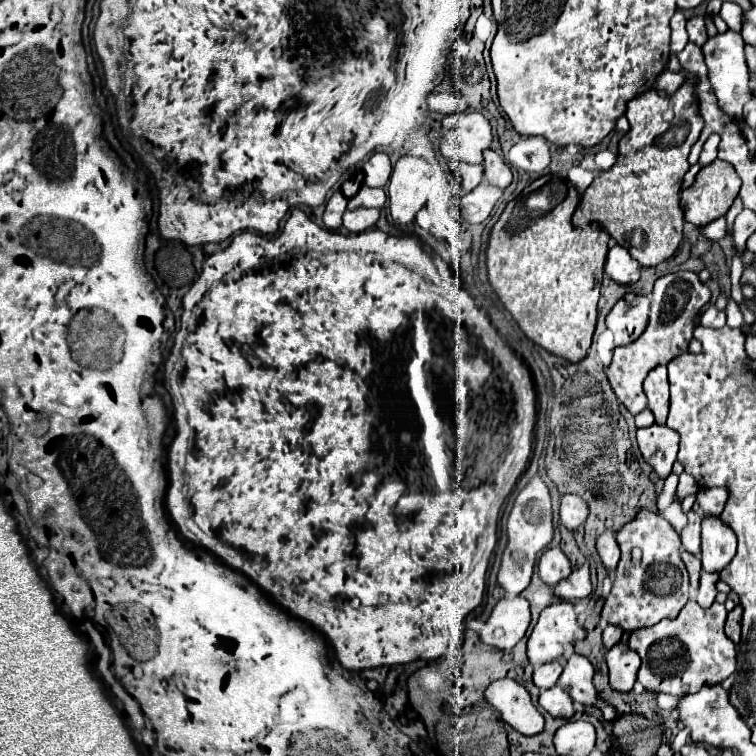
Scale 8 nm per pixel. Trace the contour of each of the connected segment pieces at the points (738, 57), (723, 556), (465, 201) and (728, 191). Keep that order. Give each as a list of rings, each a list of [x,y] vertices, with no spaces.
[[[727,30],[725,34],[717,34],[717,36],[709,38],[703,44],[703,56],[705,56],[705,64],[707,64],[713,94],[717,98],[717,106],[721,106],[721,112],[739,120],[745,102],[749,102],[749,98],[751,98],[749,70],[747,70],[747,64],[745,64],[741,34],[737,34],[733,30]]]
[[[705,518],[701,528],[701,566],[705,572],[721,572],[735,554],[735,532],[719,518]]]
[[[479,184],[477,188],[467,192],[459,200],[459,204],[461,204],[461,220],[467,222],[467,224],[483,222],[501,196],[503,196],[501,188],[489,186],[489,184]]]
[[[713,160],[709,166],[701,168],[699,174],[695,176],[695,182],[681,192],[681,208],[685,212],[685,220],[695,226],[705,226],[711,220],[725,216],[729,206],[733,204],[733,198],[739,192],[739,186],[741,186],[741,180],[735,174],[731,164],[723,160]]]

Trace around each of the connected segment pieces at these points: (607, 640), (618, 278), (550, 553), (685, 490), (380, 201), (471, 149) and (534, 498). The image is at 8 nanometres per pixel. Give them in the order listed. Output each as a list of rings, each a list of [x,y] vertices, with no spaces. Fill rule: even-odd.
[[[607,626],[607,628],[603,630],[603,648],[609,650],[611,646],[615,646],[615,644],[619,642],[621,634],[623,634],[621,628],[617,628],[617,626]]]
[[[613,244],[605,260],[605,274],[617,284],[635,284],[639,280],[639,262],[623,246]]]
[[[549,548],[539,558],[539,578],[547,586],[555,586],[559,580],[567,578],[571,574],[571,564],[567,556],[561,552],[561,548]]]
[[[681,474],[679,476],[679,486],[677,486],[677,500],[681,502],[685,496],[689,496],[689,494],[695,494],[699,490],[699,486],[697,486],[697,482],[693,480],[693,476],[689,476],[689,474]]]
[[[361,186],[361,190],[349,200],[347,210],[355,210],[355,208],[381,208],[385,204],[387,196],[383,188],[367,188]]]
[[[461,112],[457,114],[457,128],[455,138],[445,136],[445,122],[443,124],[443,136],[439,142],[439,152],[445,158],[455,158],[459,162],[467,164],[481,164],[483,156],[481,152],[489,148],[491,144],[491,124],[489,120],[479,112]]]
[[[535,476],[515,496],[513,510],[507,518],[507,546],[503,550],[501,568],[499,568],[499,574],[497,574],[497,580],[499,580],[499,584],[505,592],[521,594],[529,586],[537,554],[551,542],[551,538],[553,538],[553,522],[551,522],[549,488],[545,486],[545,482],[539,476]]]

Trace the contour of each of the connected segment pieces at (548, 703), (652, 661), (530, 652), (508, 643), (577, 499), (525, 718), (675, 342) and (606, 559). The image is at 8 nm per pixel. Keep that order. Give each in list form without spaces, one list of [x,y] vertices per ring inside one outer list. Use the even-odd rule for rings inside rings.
[[[547,688],[539,692],[539,704],[551,714],[551,716],[561,716],[561,718],[571,718],[573,716],[573,700],[569,698],[569,694],[559,688]]]
[[[687,602],[675,620],[661,620],[651,628],[641,628],[629,634],[629,648],[641,656],[637,680],[649,692],[665,692],[683,696],[697,692],[703,684],[723,682],[735,670],[735,644],[725,636],[723,624],[727,610],[713,602],[711,608],[701,608],[697,602]]]
[[[555,602],[541,612],[535,624],[527,640],[527,658],[533,666],[541,666],[561,656],[567,642],[575,642],[581,638],[585,638],[585,630],[577,624],[573,604]]]
[[[521,596],[511,600],[499,600],[491,610],[487,622],[479,630],[481,642],[497,648],[511,650],[527,632],[531,622],[529,602]]]
[[[565,494],[561,498],[561,506],[559,506],[559,518],[561,518],[561,524],[567,528],[567,530],[575,530],[579,528],[585,518],[587,518],[587,504],[583,502],[581,496],[577,494]]]
[[[495,680],[485,690],[485,700],[501,714],[503,722],[525,736],[535,736],[543,730],[543,716],[533,706],[529,692],[515,680]]]
[[[675,272],[661,276],[653,288],[651,316],[645,334],[641,334],[637,342],[613,350],[613,360],[609,364],[607,376],[613,392],[631,414],[639,412],[639,396],[631,394],[639,394],[639,388],[635,386],[639,386],[645,380],[645,374],[659,364],[669,364],[677,354],[683,354],[687,350],[695,326],[691,324],[691,318],[681,318],[681,316],[683,314],[691,316],[691,310],[697,310],[697,304],[701,306],[701,280],[695,272]],[[625,372],[629,374],[625,376]]]
[[[605,532],[597,538],[597,554],[605,566],[607,572],[613,572],[617,568],[619,562],[619,546],[615,542],[615,534],[613,532]]]

